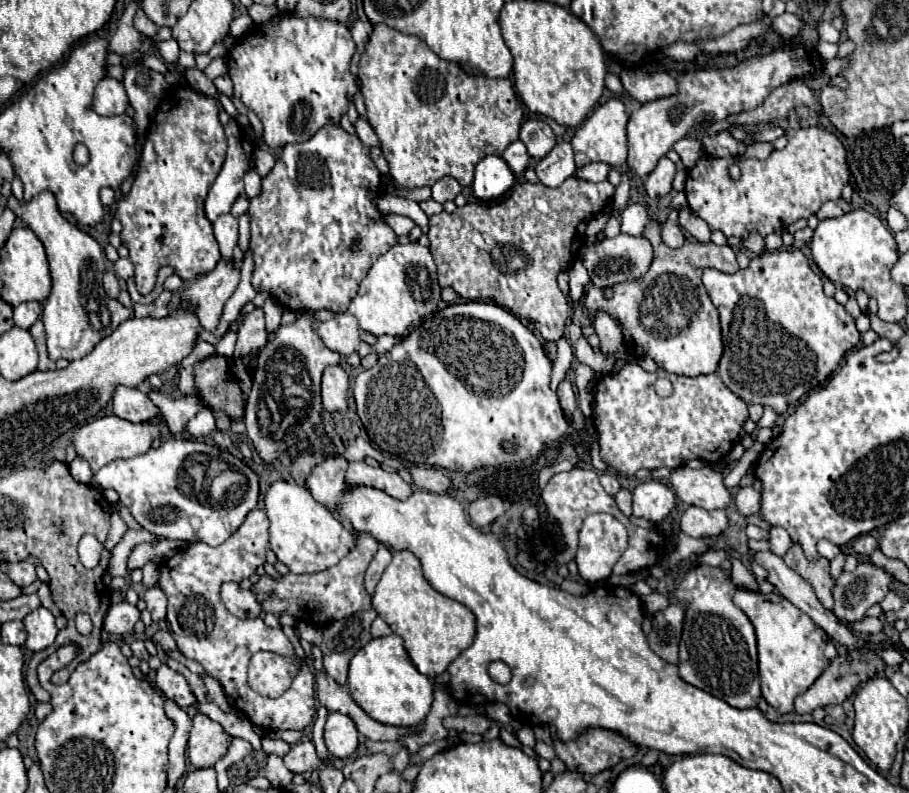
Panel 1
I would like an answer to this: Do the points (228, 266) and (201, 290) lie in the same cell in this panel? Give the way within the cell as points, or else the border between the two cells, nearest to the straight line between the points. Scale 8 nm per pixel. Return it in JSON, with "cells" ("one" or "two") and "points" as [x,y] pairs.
{"cells":"one","points":[[206,289]]}

